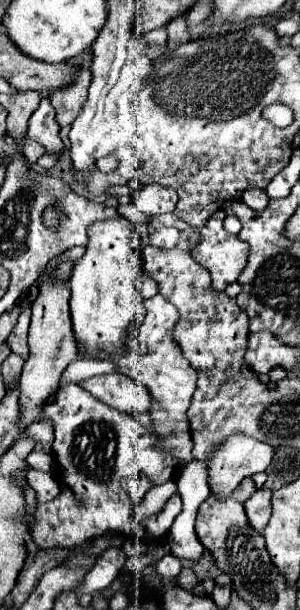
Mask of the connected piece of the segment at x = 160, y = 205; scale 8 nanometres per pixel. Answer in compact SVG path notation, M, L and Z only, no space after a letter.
M147 184L140 190L133 191L130 196L132 203L145 216L173 212L177 204L177 194L163 184Z

